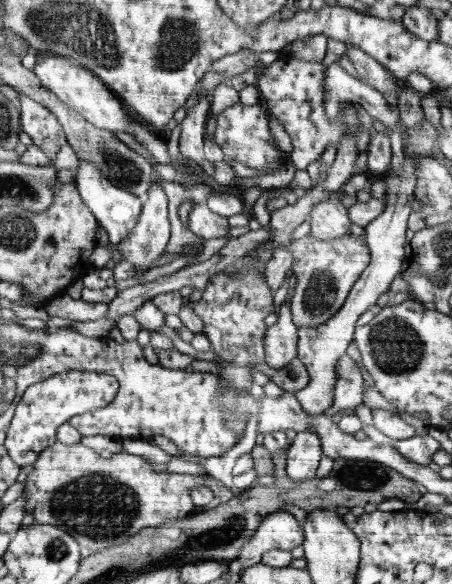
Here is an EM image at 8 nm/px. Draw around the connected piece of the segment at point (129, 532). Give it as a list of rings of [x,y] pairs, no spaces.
[[[57,440],[45,448],[33,463],[34,469],[27,476],[22,492],[22,496],[26,498],[25,511],[34,515],[36,523],[54,525],[75,536],[81,541],[80,548],[84,556],[124,543],[142,527],[158,527],[162,523],[177,522],[193,514],[195,504],[191,500],[190,491],[199,484],[205,484],[222,502],[233,498],[232,490],[226,488],[221,480],[213,477],[168,471],[156,472],[142,457],[122,451],[114,453],[110,458],[103,458],[82,443],[65,445]]]

